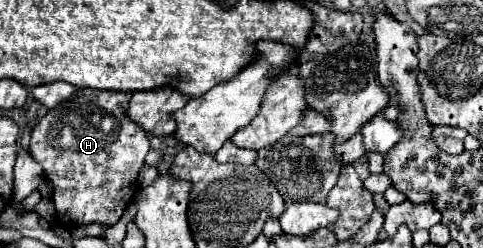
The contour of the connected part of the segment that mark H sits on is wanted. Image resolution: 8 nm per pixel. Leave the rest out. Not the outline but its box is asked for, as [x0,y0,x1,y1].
[31,88,149,226]

